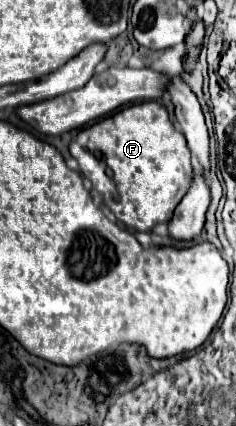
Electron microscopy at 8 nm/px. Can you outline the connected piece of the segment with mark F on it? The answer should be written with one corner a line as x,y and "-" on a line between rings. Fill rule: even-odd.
159,102
127,106
83,128
71,140
69,152
117,220
137,232
149,232
155,224
167,222
193,180
185,136
175,130

